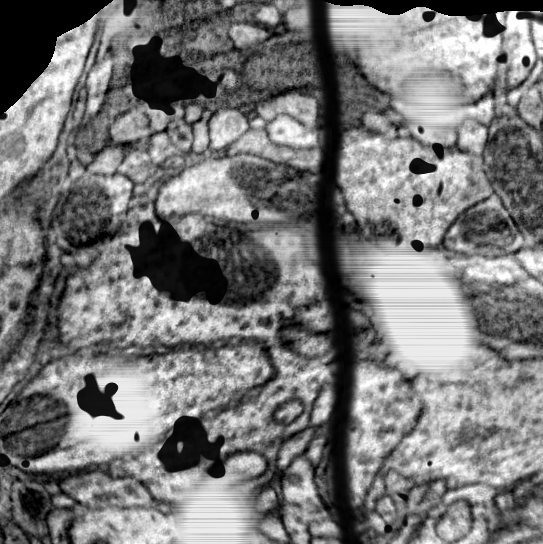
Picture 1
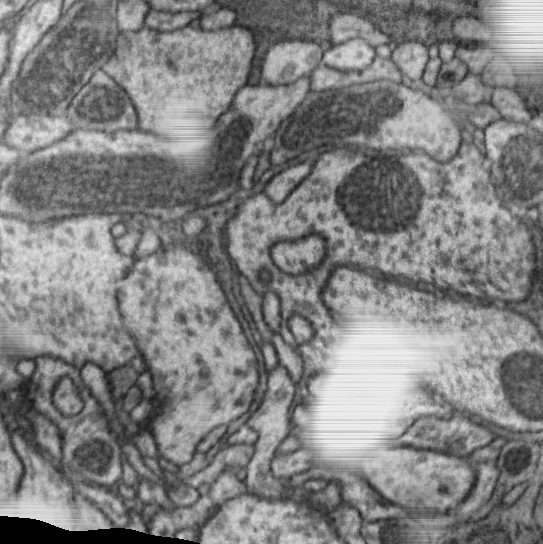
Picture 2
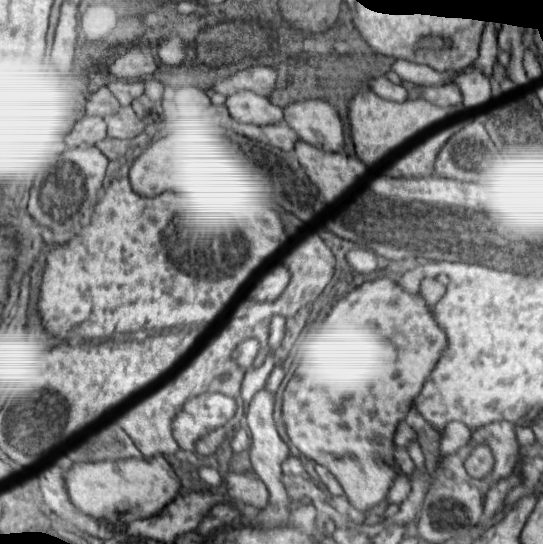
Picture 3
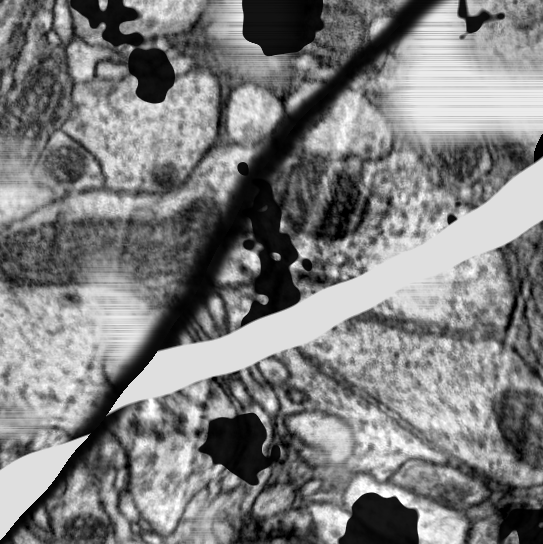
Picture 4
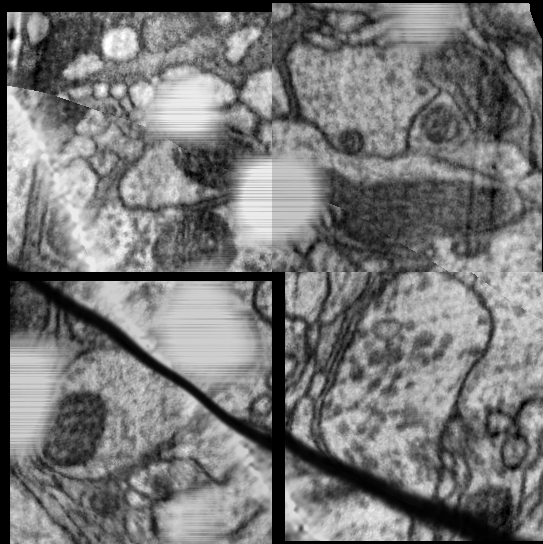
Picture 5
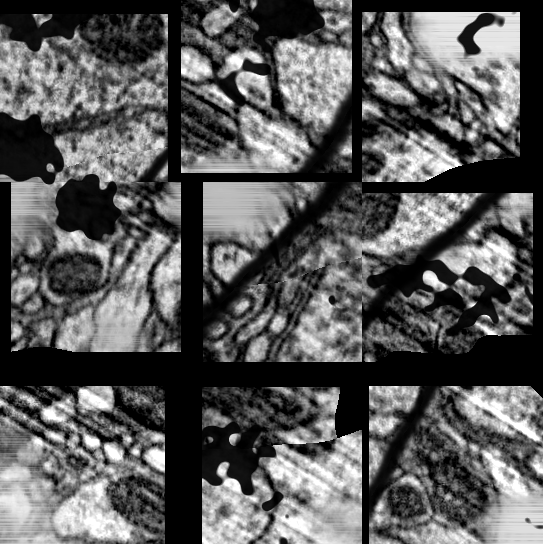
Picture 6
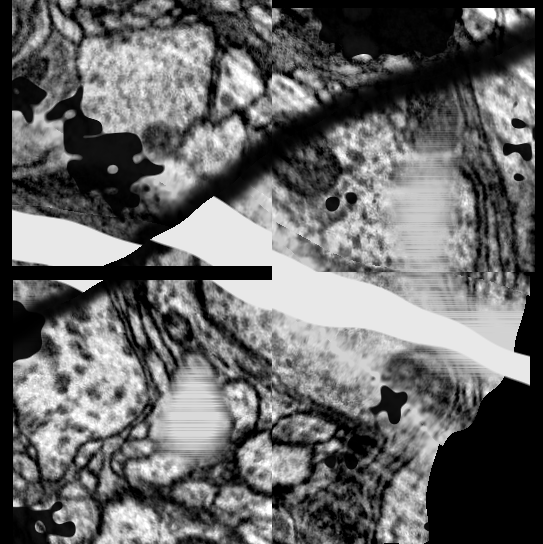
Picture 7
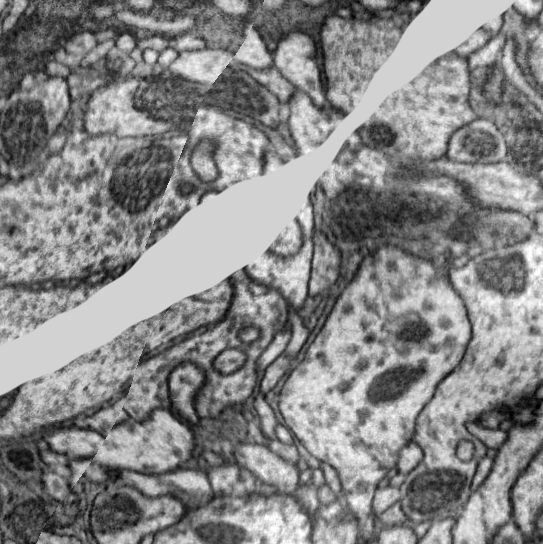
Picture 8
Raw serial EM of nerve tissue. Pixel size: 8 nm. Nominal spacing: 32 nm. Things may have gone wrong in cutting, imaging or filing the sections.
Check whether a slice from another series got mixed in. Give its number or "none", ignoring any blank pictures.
none

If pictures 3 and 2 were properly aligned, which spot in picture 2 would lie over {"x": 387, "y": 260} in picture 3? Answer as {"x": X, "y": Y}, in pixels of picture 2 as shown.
{"x": 172, "y": 221}

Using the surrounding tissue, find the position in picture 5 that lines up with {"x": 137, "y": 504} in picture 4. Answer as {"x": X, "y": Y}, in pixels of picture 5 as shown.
{"x": 433, "y": 487}

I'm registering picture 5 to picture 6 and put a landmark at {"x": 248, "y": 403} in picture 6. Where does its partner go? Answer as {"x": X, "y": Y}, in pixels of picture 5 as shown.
{"x": 459, "y": 208}

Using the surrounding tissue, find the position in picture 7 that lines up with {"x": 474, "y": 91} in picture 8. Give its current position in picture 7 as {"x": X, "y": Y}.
{"x": 75, "y": 70}

